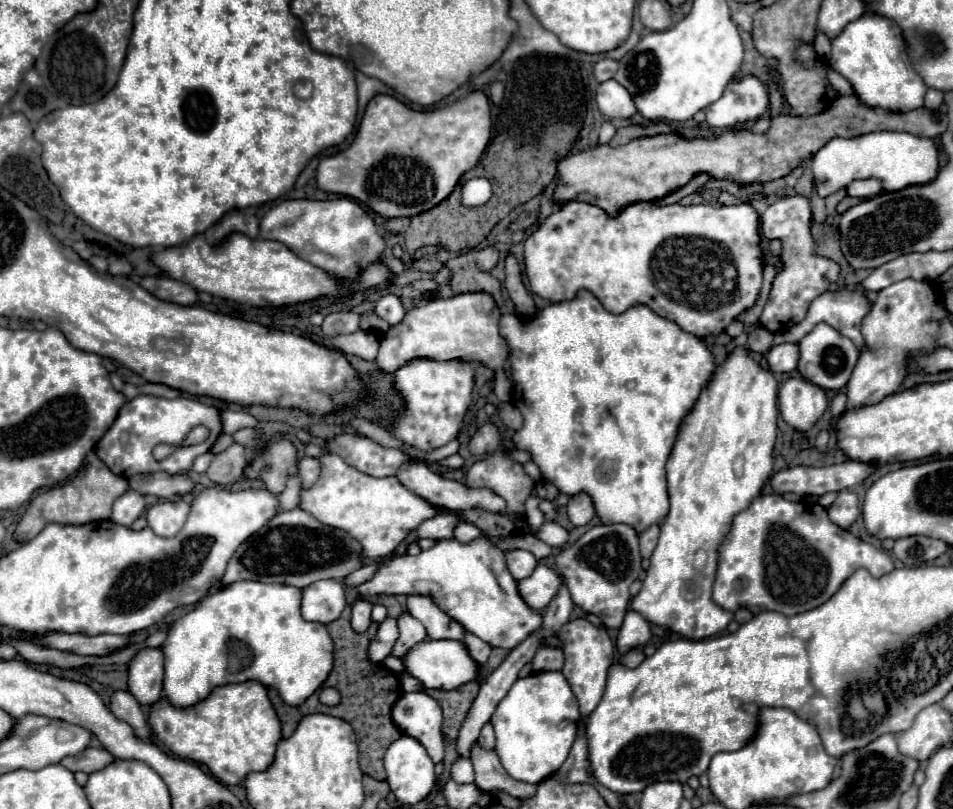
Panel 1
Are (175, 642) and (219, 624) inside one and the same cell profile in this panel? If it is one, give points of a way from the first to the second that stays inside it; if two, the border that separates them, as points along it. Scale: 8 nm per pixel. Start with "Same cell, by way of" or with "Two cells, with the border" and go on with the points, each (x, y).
Same cell, by way of (183, 643)

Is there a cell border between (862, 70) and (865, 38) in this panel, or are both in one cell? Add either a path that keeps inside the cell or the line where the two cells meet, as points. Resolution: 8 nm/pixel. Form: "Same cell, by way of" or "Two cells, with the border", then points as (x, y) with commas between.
Same cell, by way of (859, 52)

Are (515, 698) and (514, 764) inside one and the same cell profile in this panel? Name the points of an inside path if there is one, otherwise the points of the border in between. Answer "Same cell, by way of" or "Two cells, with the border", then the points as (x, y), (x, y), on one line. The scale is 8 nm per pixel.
Same cell, by way of (513, 739), (516, 763)

